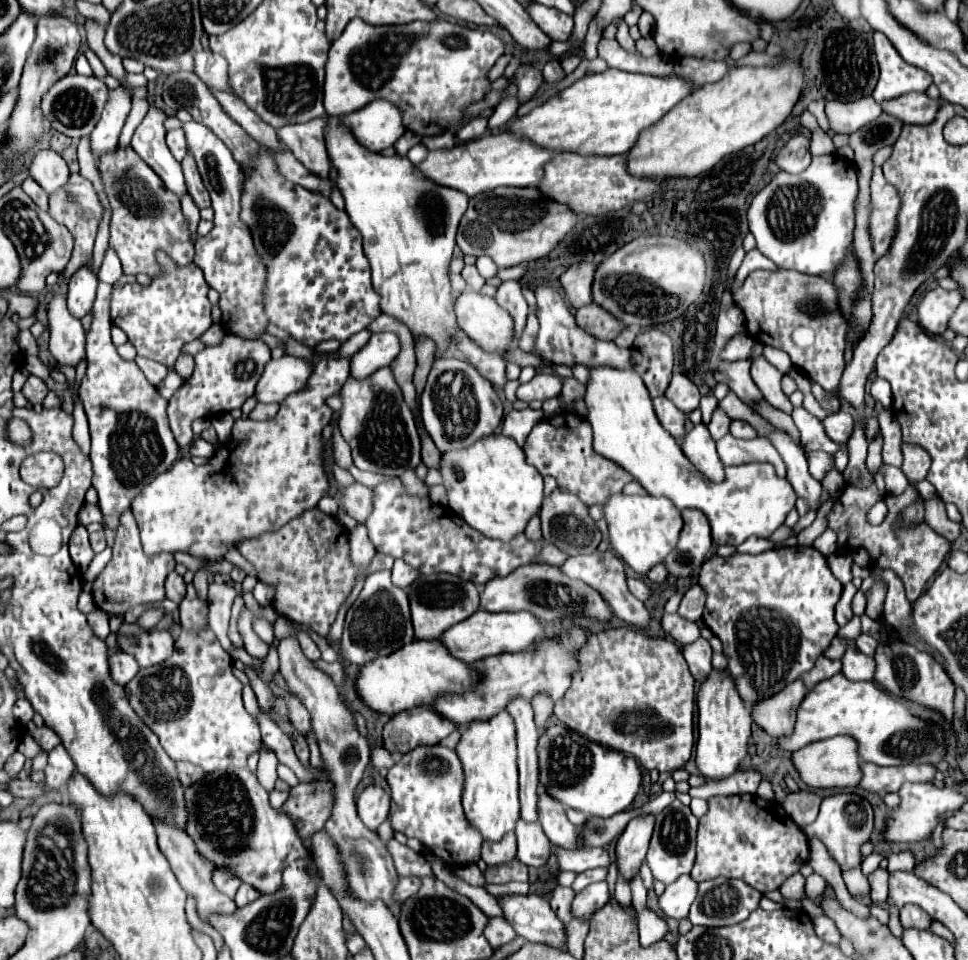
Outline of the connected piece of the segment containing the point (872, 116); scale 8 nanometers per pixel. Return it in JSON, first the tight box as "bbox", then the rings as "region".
{"bbox":[825,95,881,133],"region":[[[871,95],[861,97],[857,101],[827,101],[825,115],[829,119],[829,127],[835,133],[855,133],[859,127],[875,121],[881,115],[881,107],[875,103]]]}

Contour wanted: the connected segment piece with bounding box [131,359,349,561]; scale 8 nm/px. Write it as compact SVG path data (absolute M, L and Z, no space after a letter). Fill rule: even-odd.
M321 359L313 371L313 385L289 395L273 419L235 419L229 441L219 445L205 465L195 465L191 459L179 459L169 471L157 475L143 487L131 501L131 511L137 519L145 553L183 551L191 557L219 561L241 541L255 539L265 531L277 531L303 511L317 507L319 499L329 493L329 477L323 469L323 429L333 417L333 409L325 401L343 387L347 377L349 359Z

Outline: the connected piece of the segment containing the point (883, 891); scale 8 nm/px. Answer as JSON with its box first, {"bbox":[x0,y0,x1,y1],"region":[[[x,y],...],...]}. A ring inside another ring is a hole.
{"bbox":[868,868,889,901],"region":[[[877,868],[868,876],[871,886],[870,897],[873,901],[886,901],[889,890],[889,876],[888,871],[882,868]]]}

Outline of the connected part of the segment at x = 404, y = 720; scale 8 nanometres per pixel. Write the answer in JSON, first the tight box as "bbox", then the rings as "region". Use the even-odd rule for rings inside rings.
{"bbox":[383,707,457,753],"region":[[[413,707],[407,711],[397,713],[387,721],[383,727],[383,747],[389,753],[407,753],[419,745],[435,745],[441,739],[445,739],[453,729],[457,729],[455,723],[449,719],[443,719],[439,713],[435,713],[431,707]]]}

